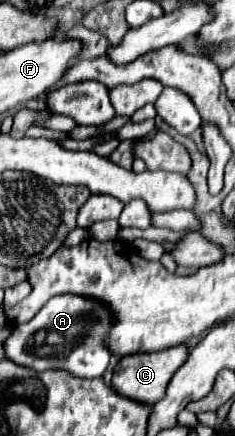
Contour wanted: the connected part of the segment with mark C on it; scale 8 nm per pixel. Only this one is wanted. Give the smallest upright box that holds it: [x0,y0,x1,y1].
[113,343,189,403]

